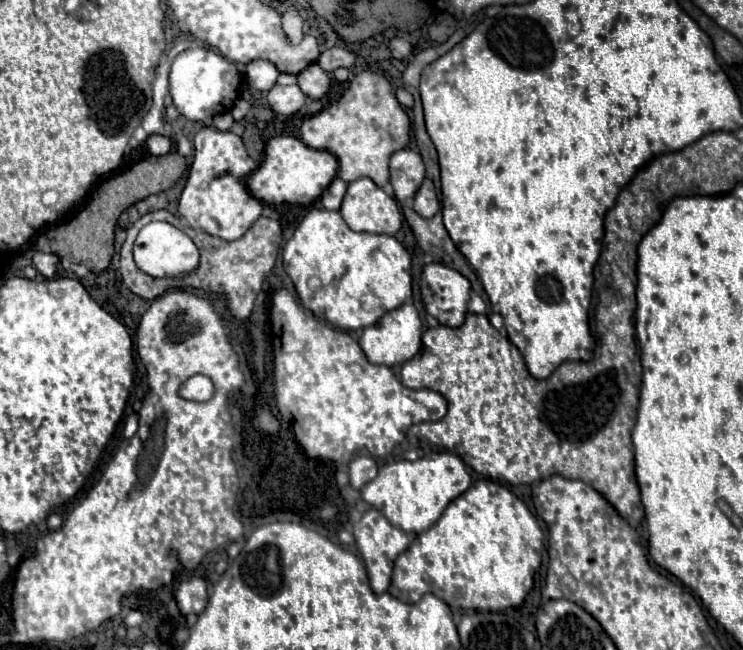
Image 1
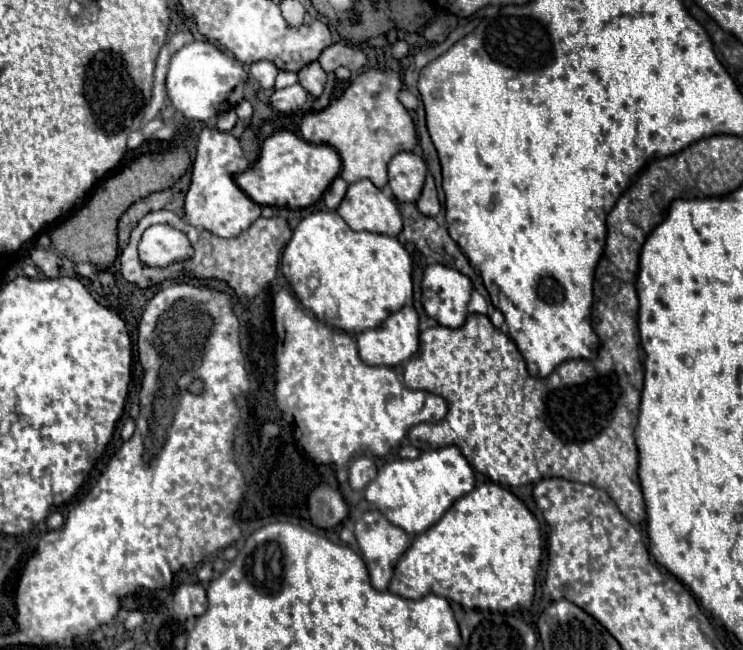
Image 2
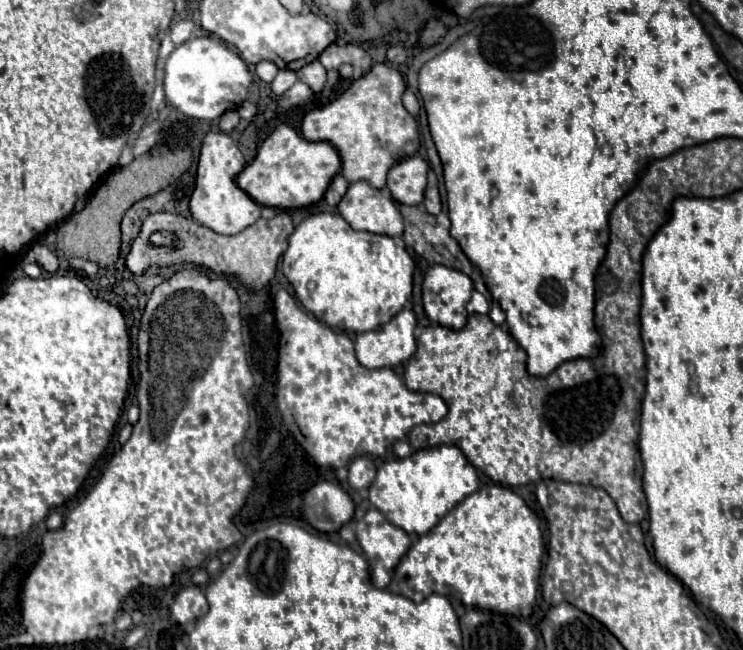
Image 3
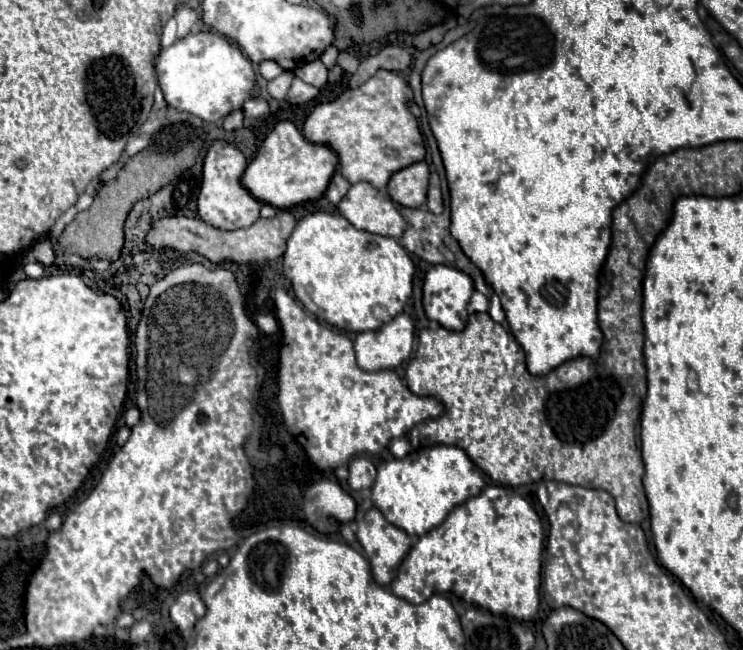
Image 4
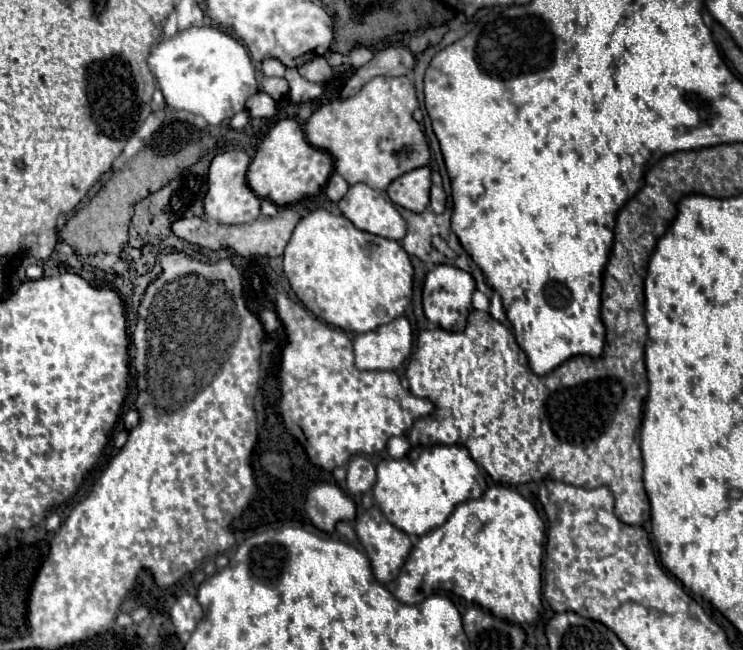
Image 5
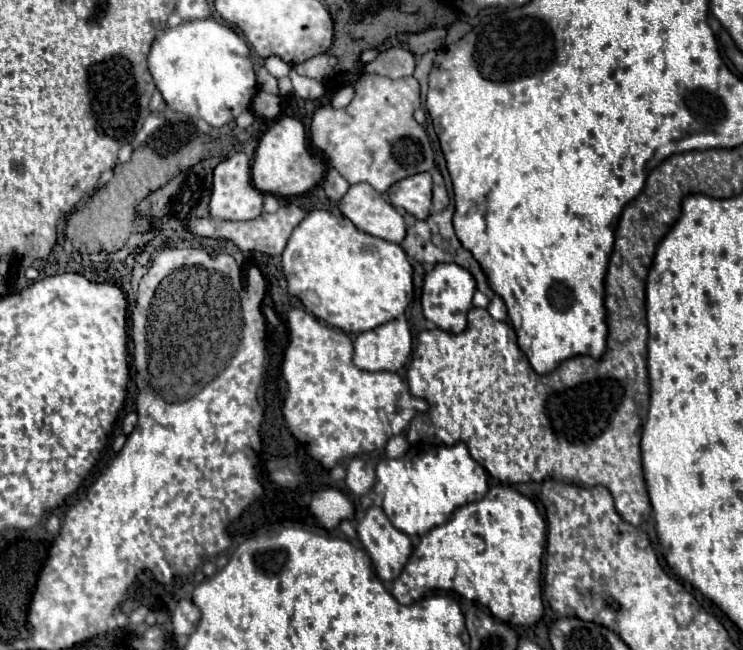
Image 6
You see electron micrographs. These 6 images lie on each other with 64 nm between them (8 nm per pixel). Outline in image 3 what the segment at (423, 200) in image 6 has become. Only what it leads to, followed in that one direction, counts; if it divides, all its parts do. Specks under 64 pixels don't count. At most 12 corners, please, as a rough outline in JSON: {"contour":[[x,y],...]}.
{"contour":[[418,154],[400,158],[388,188],[400,204],[424,198],[428,164]]}

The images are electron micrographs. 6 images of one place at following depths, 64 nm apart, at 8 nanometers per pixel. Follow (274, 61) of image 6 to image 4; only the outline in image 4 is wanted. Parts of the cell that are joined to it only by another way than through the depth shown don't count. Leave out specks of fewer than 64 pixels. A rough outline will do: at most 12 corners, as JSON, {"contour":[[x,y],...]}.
{"contour":[[260,62],[258,72],[272,80],[282,72],[276,62]]}

